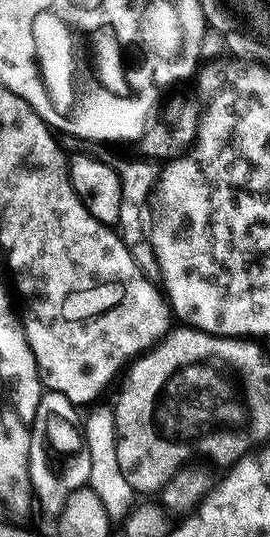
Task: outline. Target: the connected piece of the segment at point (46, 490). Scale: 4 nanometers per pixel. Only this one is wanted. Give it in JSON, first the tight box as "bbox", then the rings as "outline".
{"bbox":[28,390,92,521],"outline":[[[43,390],[40,405],[30,424],[30,452],[28,469],[30,470],[30,490],[39,507],[51,521],[61,516],[68,497],[76,489],[90,482],[92,457],[86,448],[85,434],[74,422],[78,419],[79,408],[68,401],[62,393]]]}

